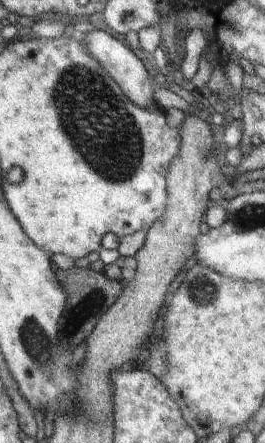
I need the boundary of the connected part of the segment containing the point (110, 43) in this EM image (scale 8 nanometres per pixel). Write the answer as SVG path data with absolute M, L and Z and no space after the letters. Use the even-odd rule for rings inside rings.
M95 30L86 33L82 38L89 49L89 52L101 63L106 71L116 80L116 83L122 88L127 96L132 100L132 103L141 108L148 108L156 103L154 98L155 84L152 82L152 77L148 74L144 67L144 60L140 60L134 54L132 48L124 45L122 41L111 36L103 30Z

